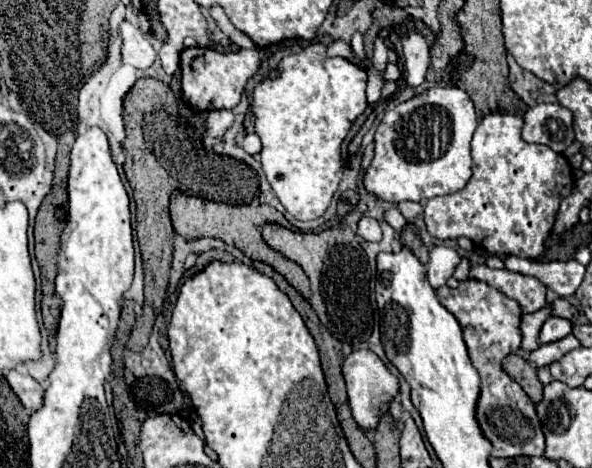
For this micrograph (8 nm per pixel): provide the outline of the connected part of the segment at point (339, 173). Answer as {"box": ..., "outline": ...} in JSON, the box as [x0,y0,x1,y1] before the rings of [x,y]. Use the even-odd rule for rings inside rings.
{"box":[251,43,367,221],"outline":[[[313,43],[313,45],[305,47],[301,53],[285,57],[285,59],[279,63],[281,77],[277,77],[277,79],[265,79],[263,83],[259,83],[259,85],[255,87],[253,105],[251,105],[253,115],[255,115],[255,133],[259,135],[259,139],[261,139],[261,143],[263,143],[263,149],[261,149],[261,165],[263,165],[263,171],[265,171],[265,175],[267,175],[267,181],[269,181],[271,189],[275,191],[275,195],[279,197],[281,205],[283,205],[295,219],[299,219],[299,221],[313,221],[313,219],[319,219],[319,217],[327,211],[327,207],[329,207],[329,203],[331,203],[333,195],[337,193],[337,187],[339,187],[339,183],[341,183],[341,179],[343,179],[341,145],[343,145],[345,137],[349,135],[349,129],[353,127],[353,123],[357,121],[357,117],[367,109],[367,101],[365,101],[367,73],[365,73],[365,69],[361,69],[359,65],[355,65],[355,63],[343,59],[343,57],[331,57],[331,59],[329,59],[329,57],[325,55],[325,51],[327,51],[327,47],[325,47],[323,43]]]}

